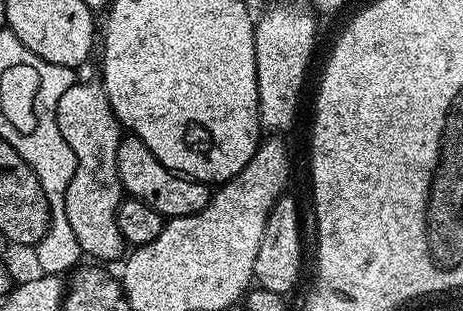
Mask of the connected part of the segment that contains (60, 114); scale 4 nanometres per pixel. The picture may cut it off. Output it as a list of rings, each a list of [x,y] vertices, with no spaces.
[[[97,79],[83,83],[76,81],[63,90],[55,108],[55,118],[61,137],[72,148],[78,163],[64,193],[64,220],[72,224],[84,256],[91,256],[99,263],[113,261],[125,251],[125,242],[116,221],[117,207],[123,198],[116,161],[123,129],[109,106],[102,82]]]

